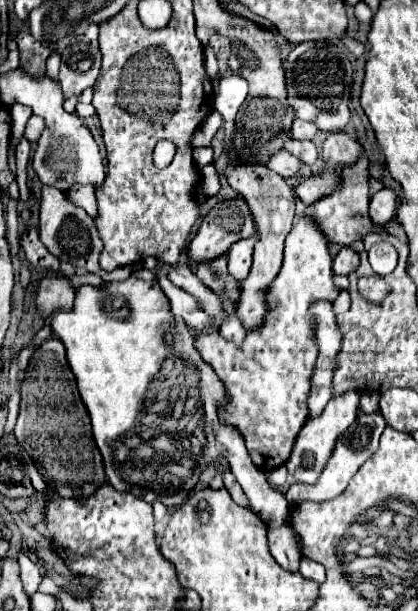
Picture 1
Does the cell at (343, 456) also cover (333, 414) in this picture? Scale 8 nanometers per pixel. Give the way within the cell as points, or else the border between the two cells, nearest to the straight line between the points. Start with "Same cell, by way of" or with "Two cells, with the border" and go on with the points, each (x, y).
Two cells, with the border (336, 442), (342, 436), (342, 431), (345, 431), (349, 426), (351, 426), (351, 424), (353, 424), (353, 422), (355, 422), (360, 411)

